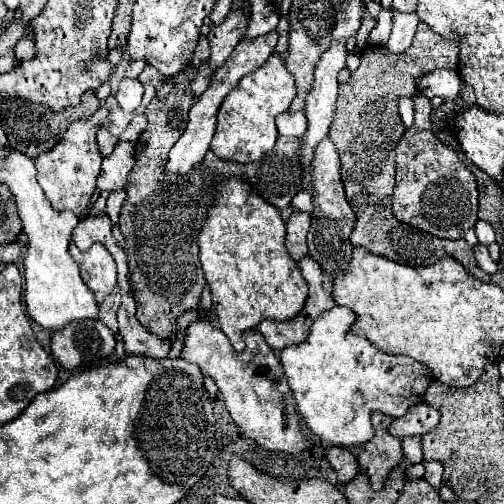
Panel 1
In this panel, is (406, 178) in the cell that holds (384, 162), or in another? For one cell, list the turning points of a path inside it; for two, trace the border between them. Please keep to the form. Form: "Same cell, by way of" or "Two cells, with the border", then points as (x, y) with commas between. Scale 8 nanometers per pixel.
Two cells, with the border (406, 129), (403, 137), (395, 146), (396, 182), (392, 197), (392, 213), (399, 222), (404, 222), (407, 226), (412, 226), (422, 231)

